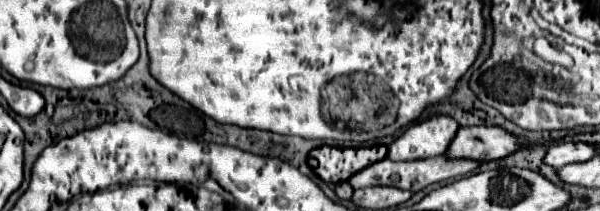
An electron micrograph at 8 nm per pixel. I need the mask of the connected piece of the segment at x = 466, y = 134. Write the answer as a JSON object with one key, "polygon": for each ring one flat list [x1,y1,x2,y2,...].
{"polygon":[[461,127,447,149,449,157,467,157,477,161,503,159,515,153,521,143,501,127]]}

